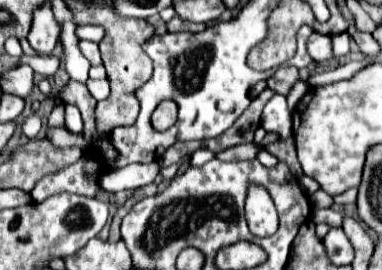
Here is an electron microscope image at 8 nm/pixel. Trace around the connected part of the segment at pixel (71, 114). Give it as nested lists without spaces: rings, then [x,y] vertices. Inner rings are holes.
[[[66,104],[66,126],[70,132],[80,134],[82,132],[82,118],[80,118],[80,110],[74,104]]]

